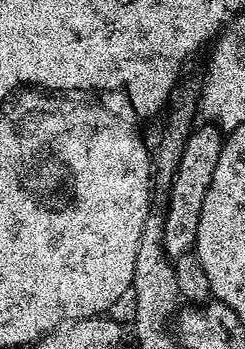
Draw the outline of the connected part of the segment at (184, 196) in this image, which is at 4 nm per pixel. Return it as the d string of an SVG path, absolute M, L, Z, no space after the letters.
M210 122L204 123L202 126L196 127L192 131L191 137L185 142L185 150L181 154L181 166L177 166L177 174L173 178L171 188L165 193L167 208L165 207L163 212L163 245L167 255L172 258L190 252L195 247L197 222L201 222L201 206L205 202L205 193L209 191L209 182L213 182L213 170L217 170L217 158L221 158L224 133Z

